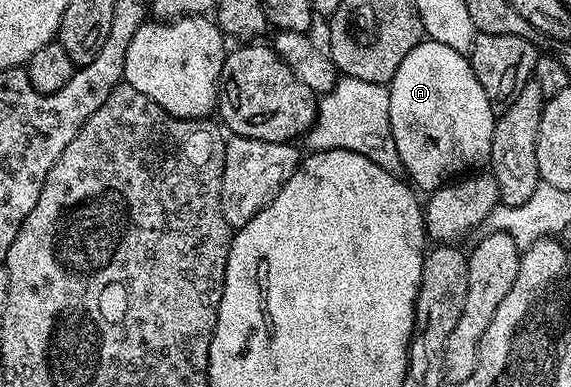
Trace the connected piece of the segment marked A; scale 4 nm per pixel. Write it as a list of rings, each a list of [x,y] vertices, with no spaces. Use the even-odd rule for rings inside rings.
[[[422,38],[421,43],[415,45],[415,49],[407,53],[407,57],[403,57],[399,69],[395,69],[395,77],[387,86],[389,124],[395,137],[395,149],[399,149],[404,174],[414,188],[432,193],[438,187],[444,187],[454,177],[480,168],[477,166],[488,160],[495,116],[487,101],[487,93],[483,93],[483,85],[479,85],[479,77],[475,77],[466,56],[455,53],[455,49],[450,49],[447,45],[439,45],[439,41]]]

